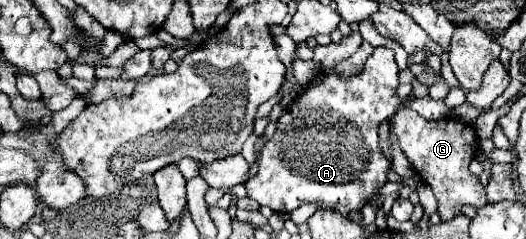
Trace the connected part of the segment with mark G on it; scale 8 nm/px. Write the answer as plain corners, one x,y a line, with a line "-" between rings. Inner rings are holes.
401,109
391,118
390,130
397,133
399,145
411,165
417,169
417,175
431,185
437,197
437,213
441,221
449,221
459,215
463,205
483,207
487,203
483,185
469,171
469,163
477,153
477,135
471,125
461,123
459,119
427,121
415,111

